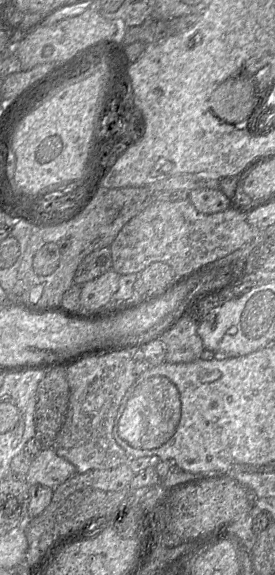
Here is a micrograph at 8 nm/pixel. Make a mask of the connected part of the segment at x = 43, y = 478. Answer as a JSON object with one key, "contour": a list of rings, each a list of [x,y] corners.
{"contour":[[[45,447],[32,461],[25,480],[28,485],[40,484],[54,490],[76,473],[75,466],[58,456],[53,447]]]}

